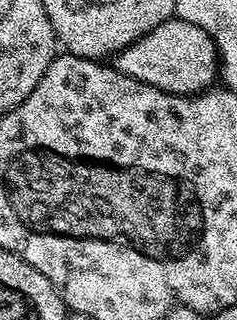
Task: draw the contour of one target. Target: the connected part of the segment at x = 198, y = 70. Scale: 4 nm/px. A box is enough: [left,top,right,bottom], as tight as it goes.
[111,16,219,95]

